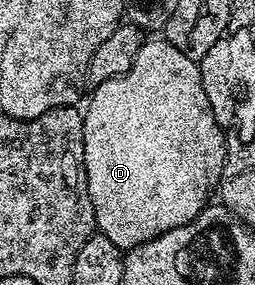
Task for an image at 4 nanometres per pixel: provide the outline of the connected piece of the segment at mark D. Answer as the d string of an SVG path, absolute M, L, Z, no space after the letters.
M145 40L130 72L126 72L120 78L111 78L102 85L95 87L91 92L92 99L88 102L88 110L83 111L84 116L84 163L86 164L86 176L88 177L88 191L90 200L94 204L96 213L96 228L99 233L108 237L121 252L132 250L138 244L148 242L159 234L165 234L168 230L178 228L194 216L198 216L204 211L204 207L209 205L211 196L219 187L220 179L224 177L226 161L224 162L224 138L226 131L218 124L214 112L210 108L210 100L206 100L206 88L202 88L202 76L200 75L199 61L187 58L174 44L166 40L152 42Z

